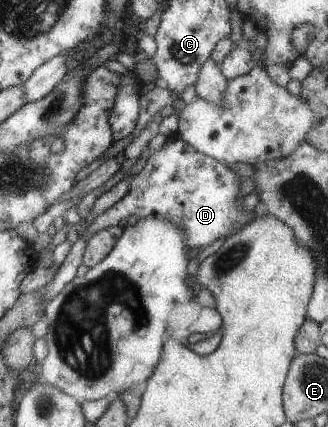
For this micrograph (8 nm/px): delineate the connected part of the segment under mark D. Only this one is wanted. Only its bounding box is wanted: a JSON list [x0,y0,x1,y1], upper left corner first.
[43,137,258,307]

